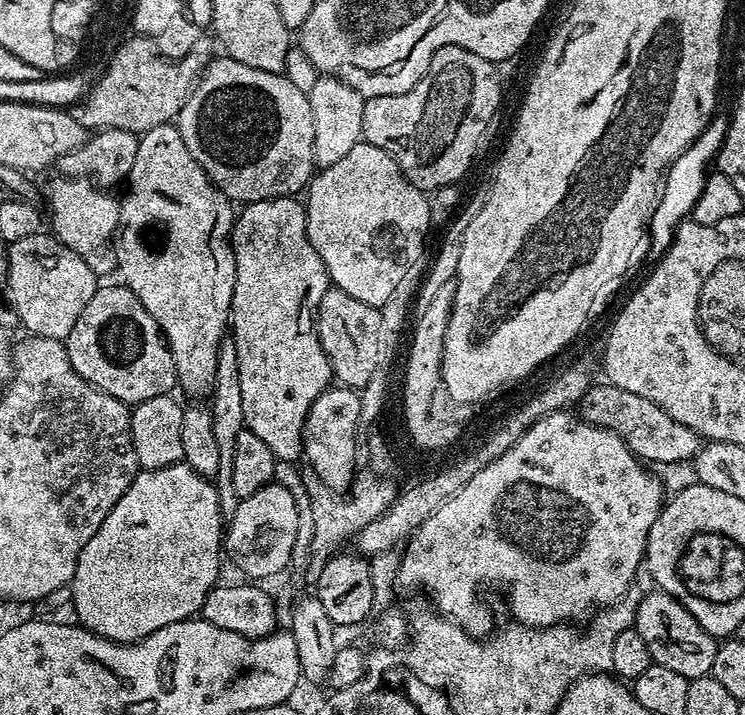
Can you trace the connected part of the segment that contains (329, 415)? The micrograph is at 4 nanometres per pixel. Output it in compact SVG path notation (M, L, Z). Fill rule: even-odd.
M329 386L310 406L304 419L302 456L307 467L322 478L334 494L344 494L356 476L354 464L354 428L358 423L359 391L343 386Z

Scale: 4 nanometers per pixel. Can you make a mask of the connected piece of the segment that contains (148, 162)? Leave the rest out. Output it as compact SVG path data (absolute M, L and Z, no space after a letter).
M175 123L154 126L154 130L146 130L140 136L138 142L138 154L134 154L134 166L130 170L126 181L128 193L120 200L120 227L116 229L116 268L120 272L119 279L124 287L129 288L146 306L150 318L160 327L164 333L164 339L168 341L168 349L174 358L174 370L176 371L176 383L179 391L184 391L188 396L207 397L212 391L214 382L214 369L217 366L217 346L224 339L226 329L230 324L232 310L232 295L234 294L234 278L236 277L236 263L232 253L232 225L234 223L234 204L227 196L223 196L212 184L211 178L194 162L190 150L186 150L186 142L182 142L182 134L176 129Z

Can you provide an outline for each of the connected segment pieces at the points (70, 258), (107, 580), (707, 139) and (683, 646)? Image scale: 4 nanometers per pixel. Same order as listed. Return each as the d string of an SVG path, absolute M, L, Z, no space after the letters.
M41 230L30 234L30 238L22 238L8 245L8 303L16 311L19 327L25 328L28 336L54 338L61 342L67 341L70 330L74 330L74 322L86 310L90 298L94 298L98 287L98 277L74 250L67 248L61 240Z
M183 462L149 472L137 471L134 482L126 490L126 494L122 494L122 498L118 498L114 510L110 510L110 514L106 514L106 522L102 522L102 526L98 526L94 538L90 538L90 542L86 542L86 546L82 546L82 550L78 554L74 578L70 585L72 608L76 611L77 616L75 619L89 632L119 644L135 644L137 640L145 640L150 634L154 634L154 630L162 630L162 626L170 626L170 622L193 619L203 609L205 598L212 593L212 589L217 587L218 581L221 579L221 577L219 578L220 556L222 560L222 517L217 502L215 483L211 479L200 476L189 464Z
M722 112L715 113L708 121L707 126L700 132L700 136L692 142L690 147L685 150L678 159L676 159L671 167L665 172L662 181L662 191L657 199L655 210L652 212L651 222L648 227L648 241L646 244L646 252L648 248L649 261L655 262L664 255L664 252L670 247L673 238L676 236L677 226L686 220L692 212L692 208L697 204L698 197L702 192L702 186L705 185L705 177L711 167L710 162L719 155L719 150L724 144L725 135L728 133L729 117Z
M651 590L645 594L636 604L635 629L642 636L642 641L646 642L646 647L652 655L652 663L661 664L674 670L677 674L682 674L682 678L692 681L696 678L711 673L714 666L714 654L718 643L717 637L712 636L670 594L659 590Z

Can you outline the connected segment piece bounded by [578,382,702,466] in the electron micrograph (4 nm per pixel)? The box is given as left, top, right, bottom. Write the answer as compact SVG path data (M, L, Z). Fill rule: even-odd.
M607 382L593 383L578 403L578 412L583 419L589 420L599 428L618 434L628 443L628 449L649 465L662 463L691 461L702 443L701 436L690 426L682 426L662 410L662 406L654 406L650 398L642 398L642 394L630 394L630 390L622 390Z

